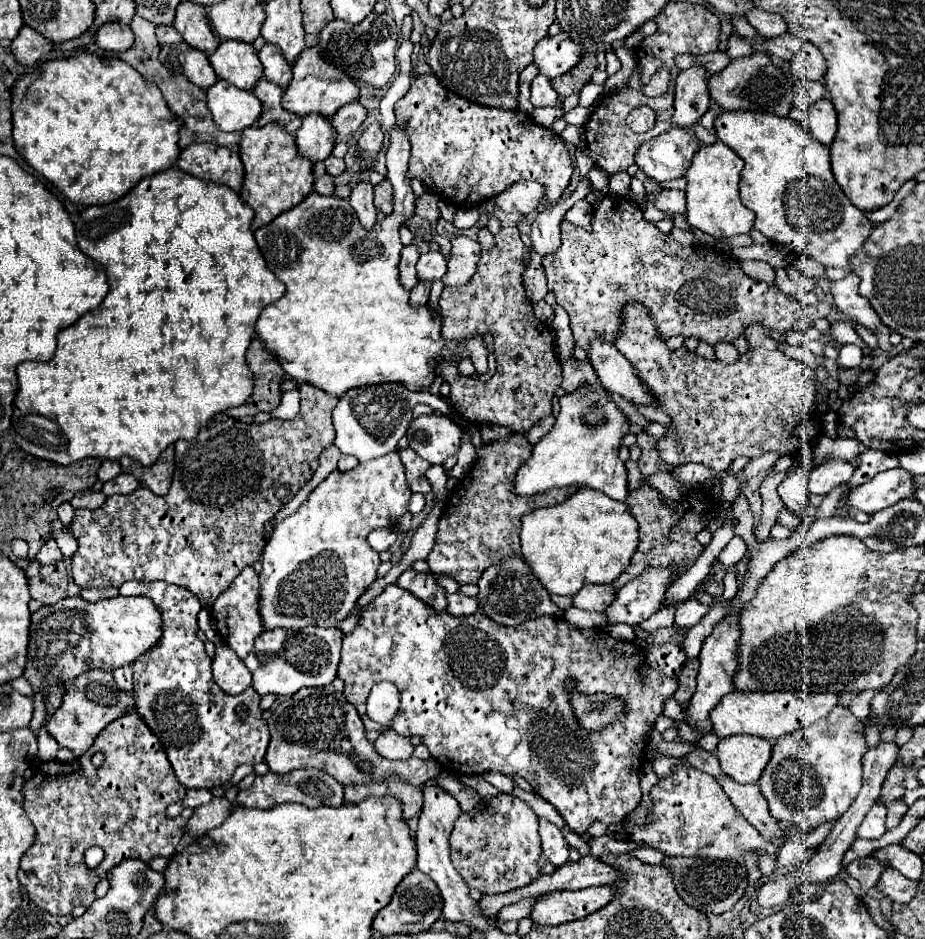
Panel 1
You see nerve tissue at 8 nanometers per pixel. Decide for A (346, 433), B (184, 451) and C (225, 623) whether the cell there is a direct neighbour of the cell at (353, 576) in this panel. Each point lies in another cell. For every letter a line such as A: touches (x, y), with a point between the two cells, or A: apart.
A: touches (378, 456)
B: touches (262, 550)
C: touches (258, 603)

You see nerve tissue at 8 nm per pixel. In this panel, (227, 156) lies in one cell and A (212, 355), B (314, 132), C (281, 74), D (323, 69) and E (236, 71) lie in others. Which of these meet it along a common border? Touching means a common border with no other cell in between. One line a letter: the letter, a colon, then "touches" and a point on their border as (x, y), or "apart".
A: touches (206, 180)
B: apart
C: apart
D: apart
E: apart

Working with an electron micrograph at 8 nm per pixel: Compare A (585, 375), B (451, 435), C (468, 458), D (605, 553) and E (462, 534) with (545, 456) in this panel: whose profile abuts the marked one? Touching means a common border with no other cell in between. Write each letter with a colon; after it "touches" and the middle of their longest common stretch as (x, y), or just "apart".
A: touches (581, 385)
B: apart
C: apart
D: touches (604, 493)
E: touches (540, 492)

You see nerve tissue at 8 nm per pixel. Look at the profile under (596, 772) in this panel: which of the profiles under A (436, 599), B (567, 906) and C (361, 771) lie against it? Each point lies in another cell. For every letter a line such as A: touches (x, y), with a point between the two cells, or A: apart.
A: touches (419, 598)
B: apart
C: touches (355, 710)

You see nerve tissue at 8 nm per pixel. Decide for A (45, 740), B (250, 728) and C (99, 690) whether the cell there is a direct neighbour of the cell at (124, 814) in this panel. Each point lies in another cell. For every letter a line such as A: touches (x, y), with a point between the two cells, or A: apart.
A: touches (48, 760)
B: touches (163, 748)
C: touches (102, 730)

